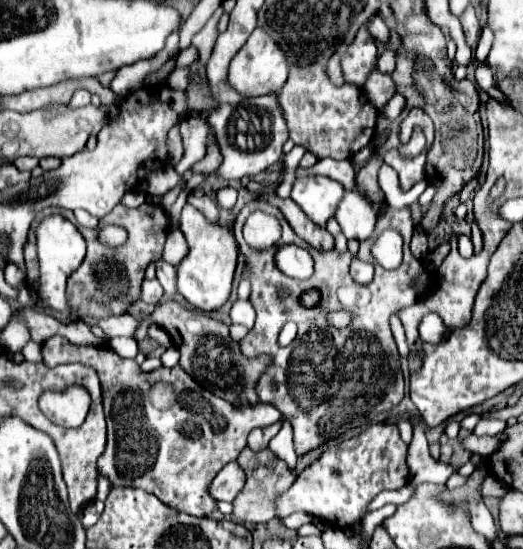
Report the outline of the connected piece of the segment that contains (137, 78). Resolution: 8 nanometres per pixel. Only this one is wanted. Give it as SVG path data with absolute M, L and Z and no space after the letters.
M174 31L174 35L170 35L170 39L166 39L166 47L158 55L154 55L154 59L134 63L130 67L120 67L112 79L110 89L120 97L126 97L128 93L142 89L146 77L156 73L168 59L172 59L176 55L176 51L178 51L178 31Z

